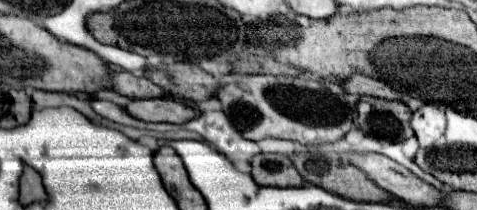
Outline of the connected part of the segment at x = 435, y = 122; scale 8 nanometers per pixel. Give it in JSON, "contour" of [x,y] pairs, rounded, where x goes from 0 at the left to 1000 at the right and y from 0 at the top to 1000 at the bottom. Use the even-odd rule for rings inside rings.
{"contour":[[[893,490],[876,529],[868,529],[860,595],[864,595],[885,710],[914,710],[927,690],[935,557],[931,557],[931,529],[918,519],[914,500]]]}

